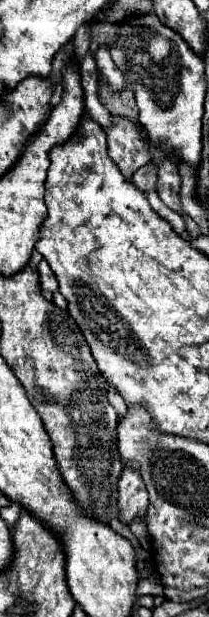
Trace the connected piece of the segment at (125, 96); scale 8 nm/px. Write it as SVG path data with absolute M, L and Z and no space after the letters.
M99 83L99 99L107 107L109 113L119 115L119 117L137 119L137 105L135 105L133 93L129 89L121 91L121 93L113 93L103 83Z

